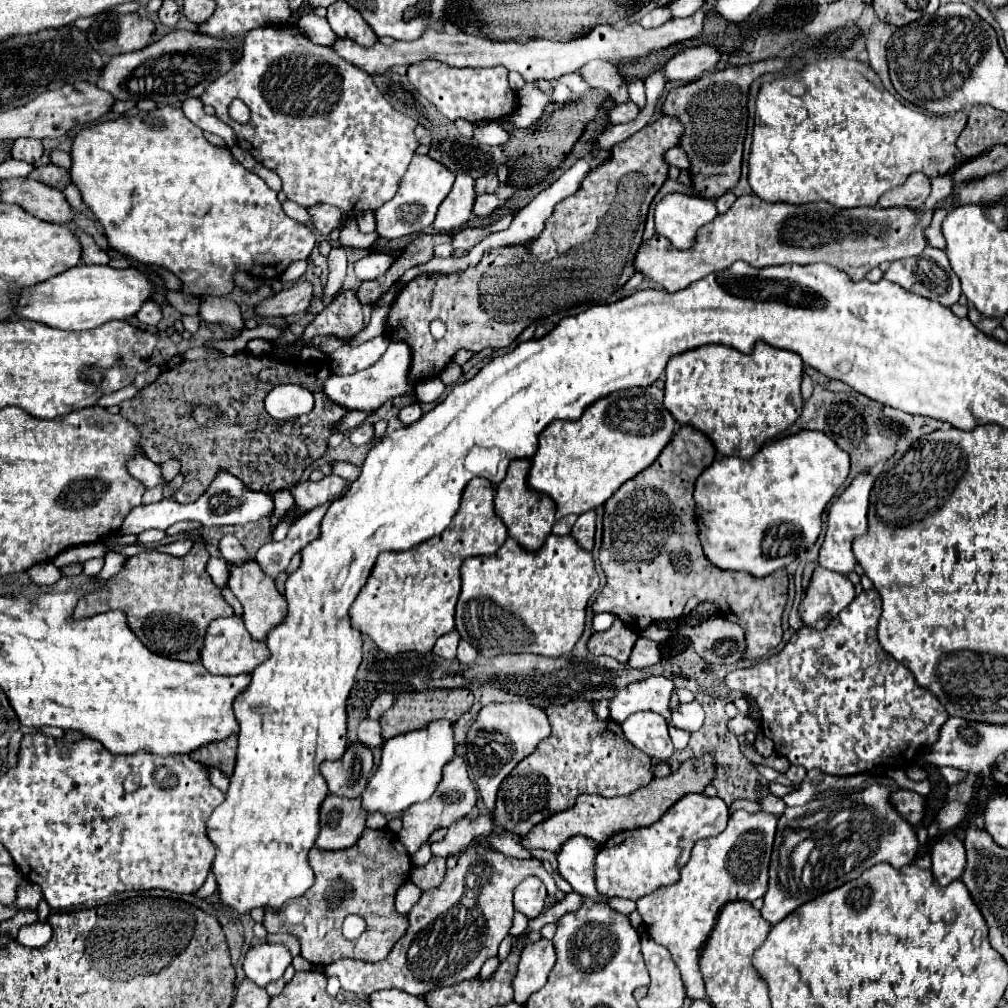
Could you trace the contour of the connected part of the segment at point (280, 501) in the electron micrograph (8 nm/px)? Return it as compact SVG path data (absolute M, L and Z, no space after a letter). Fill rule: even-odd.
M288 489L274 491L274 493L272 493L272 497L274 497L274 503L276 503L278 515L280 515L280 511L286 511L286 509L288 509L288 507L292 507L292 503L294 503L294 499L292 499L292 495L290 495L290 491L288 491Z

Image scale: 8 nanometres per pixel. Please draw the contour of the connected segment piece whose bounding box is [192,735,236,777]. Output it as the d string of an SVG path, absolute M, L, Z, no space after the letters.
M230 735L228 739L208 743L200 749L200 755L192 755L196 761L202 761L210 767L220 769L224 775L232 775L234 761L236 761L236 735Z

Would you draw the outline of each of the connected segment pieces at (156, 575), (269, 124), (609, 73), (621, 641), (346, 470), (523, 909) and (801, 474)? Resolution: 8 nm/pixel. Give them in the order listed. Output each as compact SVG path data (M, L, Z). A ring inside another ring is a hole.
M202 541L184 557L174 557L160 551L144 551L126 559L124 567L108 579L106 587L86 595L76 605L76 617L90 617L108 609L122 609L128 615L130 629L136 637L156 655L196 663L200 649L204 647L204 635L210 621L218 617L234 615L232 607L220 595L220 589L212 583L206 565L210 553Z
M268 25L250 31L244 39L240 61L230 73L212 81L200 99L204 105L212 105L216 109L216 117L228 123L236 133L236 143L250 151L250 155L266 169L272 169L282 179L282 191L286 197L302 207L328 203L348 217L356 217L366 211L374 213L396 195L398 183L408 169L412 155L420 147L414 135L418 121L398 113L382 97L366 71L352 67L332 49L314 45L290 25ZM298 51L310 51L312 57L306 57L300 63L294 55ZM234 97L240 97L250 107L252 115L248 125L240 125L230 119L228 105Z
M592 61L592 63L586 63L580 69L580 77L591 88L600 87L600 89L606 89L610 93L610 99L616 105L628 101L628 91L626 91L624 75L618 71L618 65L614 65L610 61Z
M614 619L612 627L602 631L602 633L594 633L588 641L588 651L592 655L608 655L614 657L620 663L628 663L630 651L636 643L638 635L624 627L624 623L620 619Z
M332 461L330 467L332 467L334 475L338 475L338 477L342 477L346 481L354 481L360 475L360 467L356 467L352 463L346 463L346 461Z
M538 877L524 879L514 891L514 907L528 919L534 919L542 913L546 899L546 887Z
M800 431L764 445L754 457L718 457L696 481L696 511L700 541L708 559L730 571L746 571L766 577L776 569L790 565L802 551L816 543L822 531L822 513L836 489L846 481L850 455L840 451L822 431Z

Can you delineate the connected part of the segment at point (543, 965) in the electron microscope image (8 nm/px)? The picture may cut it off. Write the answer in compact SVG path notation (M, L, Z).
M540 939L538 943L526 945L520 955L518 971L512 979L514 1003L524 1005L532 993L536 993L548 981L548 973L552 971L556 953L554 945L548 939Z

